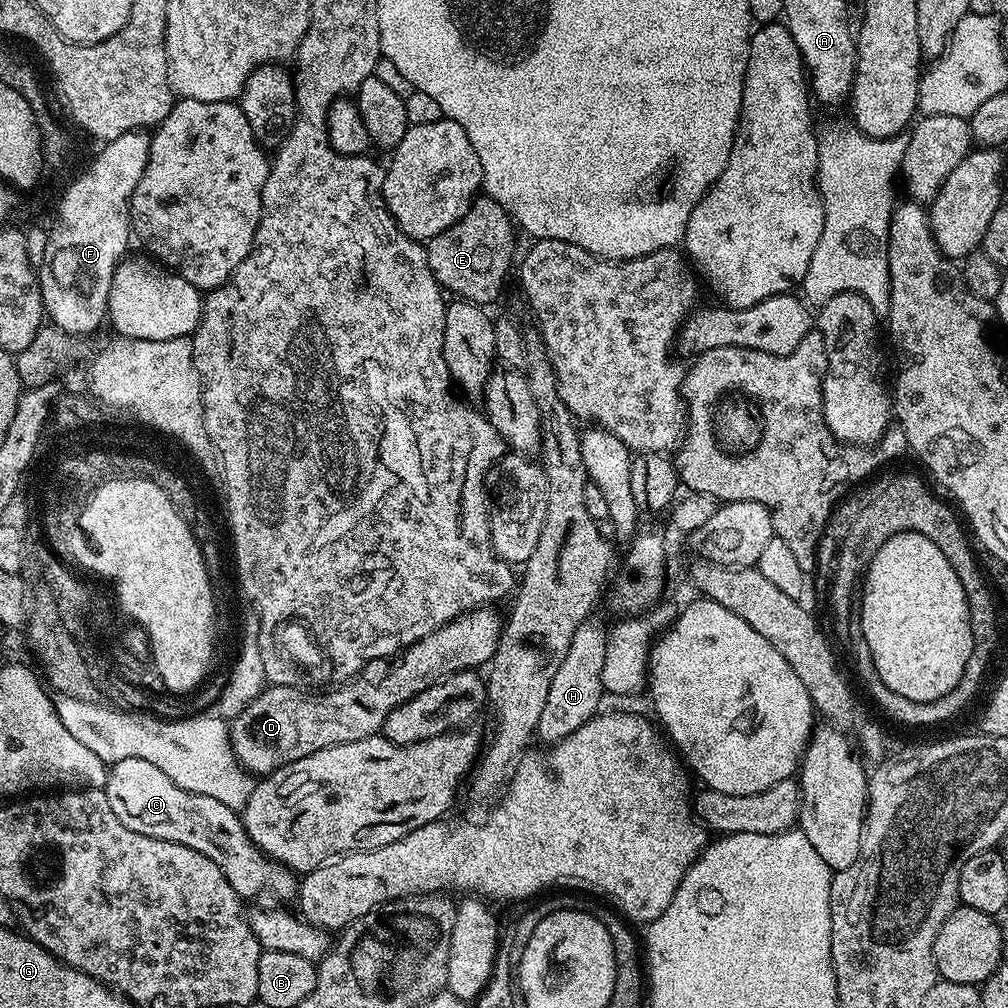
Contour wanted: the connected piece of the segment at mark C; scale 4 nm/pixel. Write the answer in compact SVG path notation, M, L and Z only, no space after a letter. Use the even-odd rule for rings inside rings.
M122 758L122 762L118 762L111 769L110 780L113 785L116 783L120 787L109 787L107 793L110 810L114 810L114 814L118 814L118 822L122 822L122 826L126 826L138 834L146 834L155 840L190 846L190 850L198 850L198 854L206 854L206 858L210 858L210 862L214 862L214 866L223 870L230 886L234 886L234 890L242 898L256 896L263 888L270 895L277 896L280 899L277 901L280 902L288 902L284 900L290 899L291 896L293 899L297 895L297 873L276 860L269 860L257 848L256 843L246 834L241 813L237 809L218 802L218 798L206 798L206 794L194 794L182 790L182 786L174 786L174 782L170 782L170 778L166 778L166 774L162 774L162 770L158 770L158 766L154 766L154 762L146 762L142 758Z

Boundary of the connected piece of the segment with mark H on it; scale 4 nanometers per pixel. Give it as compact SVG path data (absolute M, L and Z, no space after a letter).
M589 618L574 630L574 638L570 641L570 650L566 650L566 658L562 658L562 666L554 674L550 682L550 694L546 694L546 706L542 706L542 718L538 718L536 736L545 740L545 745L557 744L562 738L574 734L578 726L582 726L601 711L600 699L606 696L602 686L602 666L606 666L606 650L608 649L607 627Z

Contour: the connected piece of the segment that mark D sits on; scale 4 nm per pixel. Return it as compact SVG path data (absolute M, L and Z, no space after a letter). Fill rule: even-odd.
M485 606L483 608L476 608L472 612L463 612L461 616L457 616L456 619L451 620L449 624L444 624L438 630L434 630L430 634L426 634L426 638L422 638L418 642L414 642L403 652L399 653L391 661L392 664L384 673L381 674L377 680L362 680L363 678L353 678L347 682L341 683L333 692L324 692L321 696L307 696L299 687L292 687L290 685L278 685L273 684L271 686L265 686L257 696L250 701L250 703L241 710L237 716L230 720L230 739L232 742L232 752L236 755L236 759L240 761L240 767L249 774L267 774L270 772L277 772L282 766L286 766L290 762L298 762L298 758L306 758L306 754L314 754L318 750L326 750L326 746L338 746L339 744L345 744L346 742L358 742L362 738L370 738L377 735L383 729L386 722L386 714L390 714L398 706L402 706L410 698L414 698L418 694L422 694L422 690L426 690L430 686L439 684L441 680L445 680L448 676L453 676L455 672L462 672L465 670L476 670L481 666L479 664L487 665L491 661L492 655L496 653L496 647L500 641L500 630L502 627L502 616L496 613L497 609L492 606Z

